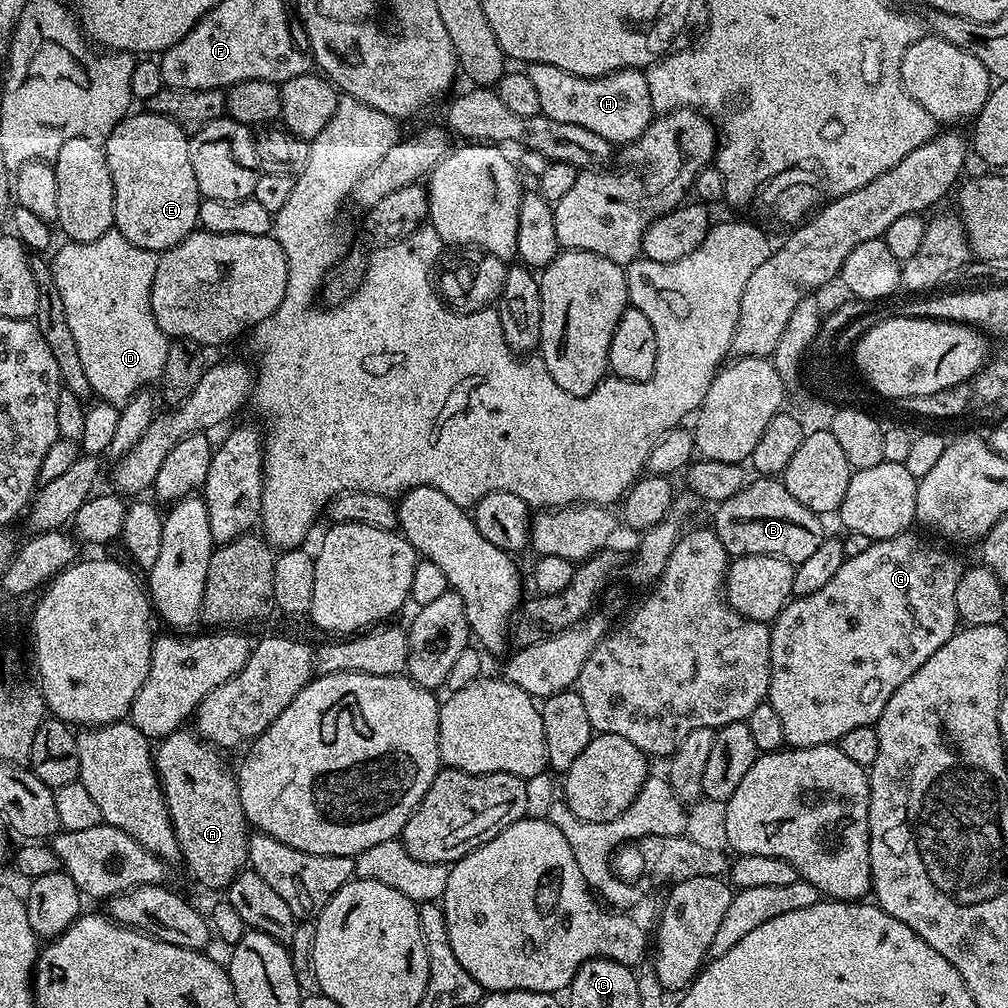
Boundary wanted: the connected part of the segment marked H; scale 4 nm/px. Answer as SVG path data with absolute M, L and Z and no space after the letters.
M530 64L526 68L538 94L540 111L555 121L574 123L606 138L613 146L634 142L652 124L654 113L650 102L647 75L638 68L624 68L608 76L575 76L558 70L553 64Z

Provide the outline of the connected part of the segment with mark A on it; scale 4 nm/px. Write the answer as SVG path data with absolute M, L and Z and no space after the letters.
M184 731L171 732L155 745L156 772L160 777L174 834L178 838L183 867L192 871L192 876L198 883L205 884L208 888L224 890L238 873L245 871L248 864L250 825L242 810L235 775L231 771L228 773L223 758L219 756L221 753L207 740L201 739L195 731Z

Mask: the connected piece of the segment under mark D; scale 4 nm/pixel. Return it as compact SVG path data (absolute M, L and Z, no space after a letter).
M115 230L102 234L102 238L94 238L94 242L68 242L65 245L65 248L57 250L56 257L51 257L50 263L82 369L89 378L93 393L101 401L123 406L145 386L159 381L166 362L170 340L158 326L150 302L157 253L134 246L134 242Z

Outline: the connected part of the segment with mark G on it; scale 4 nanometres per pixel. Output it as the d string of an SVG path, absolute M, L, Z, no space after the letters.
M909 530L894 538L874 540L862 554L847 557L842 566L838 566L838 574L834 574L834 578L830 578L830 582L822 586L822 590L814 590L814 594L789 600L771 625L770 686L766 702L774 706L778 718L782 718L785 745L794 748L813 748L819 744L836 744L842 738L842 734L858 730L858 726L875 725L882 710L886 710L886 702L890 702L890 694L894 694L894 690L898 690L898 686L902 686L902 682L910 679L914 670L918 670L918 666L922 666L922 662L926 662L926 658L930 658L934 650L938 650L938 646L942 646L958 631L954 590L958 590L962 564L959 564L950 553L935 548L930 541L923 540L914 533L915 531Z

